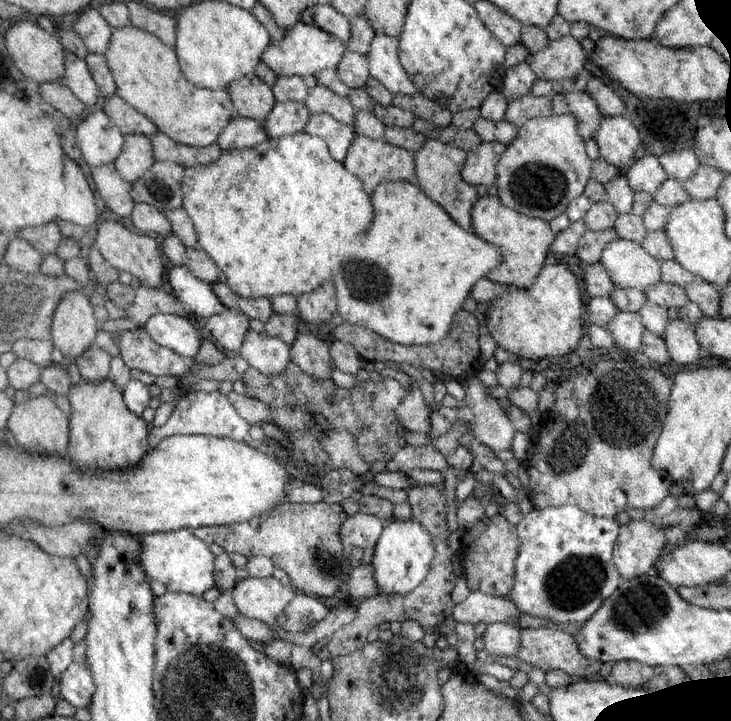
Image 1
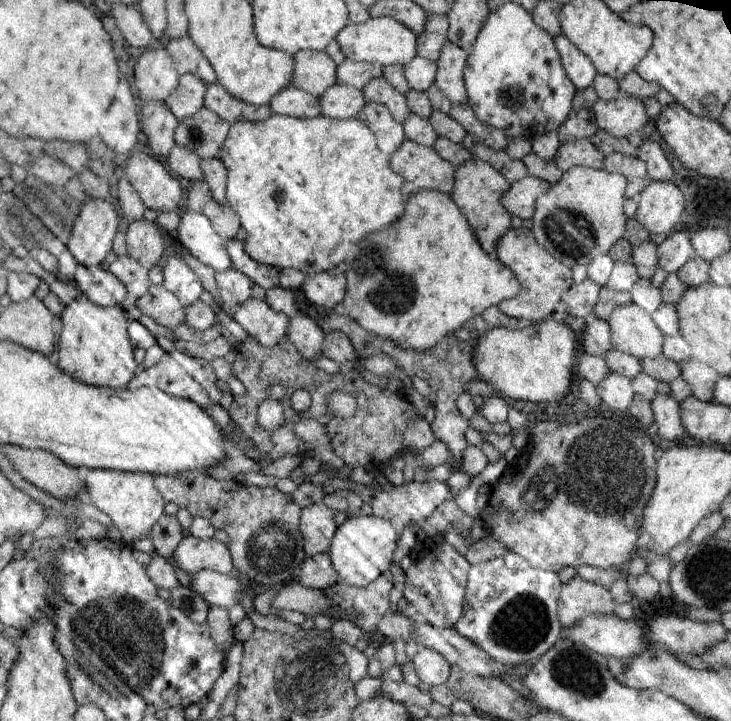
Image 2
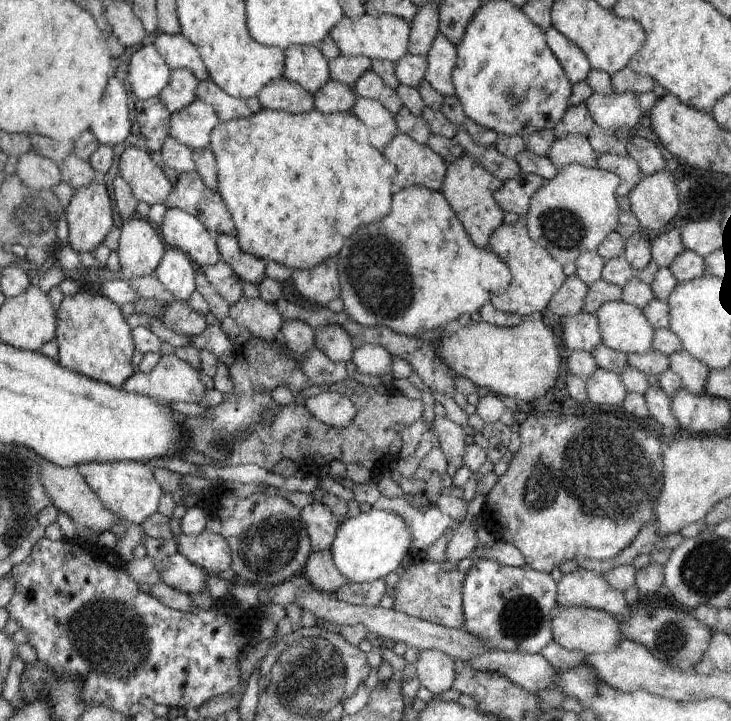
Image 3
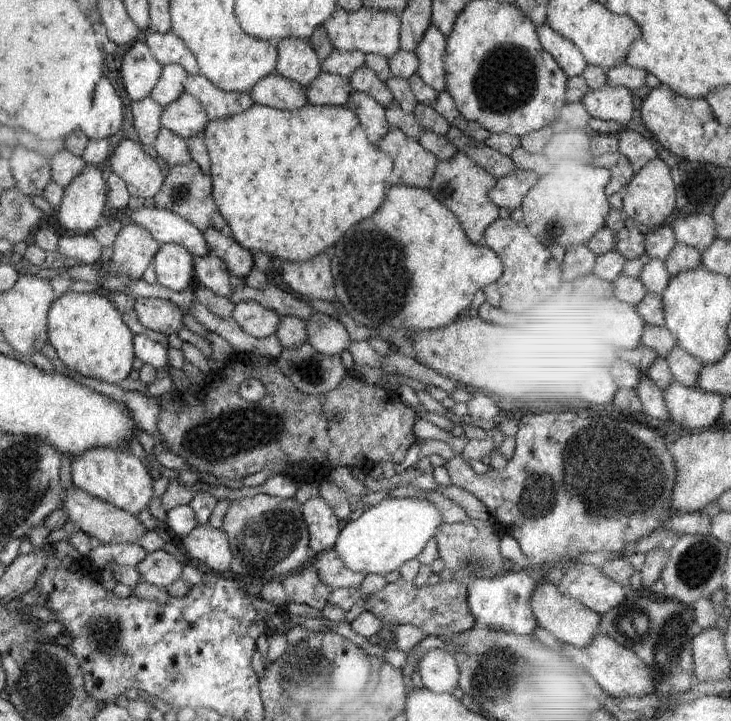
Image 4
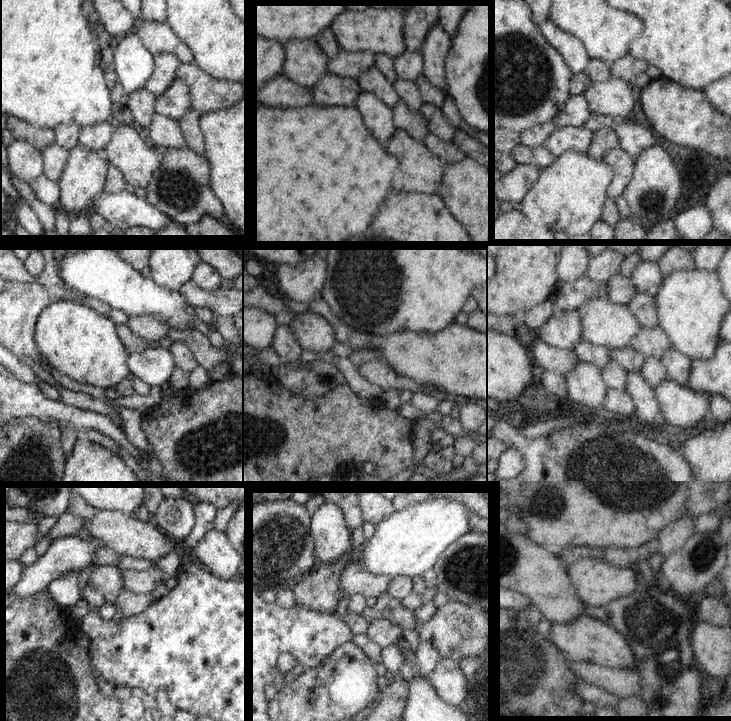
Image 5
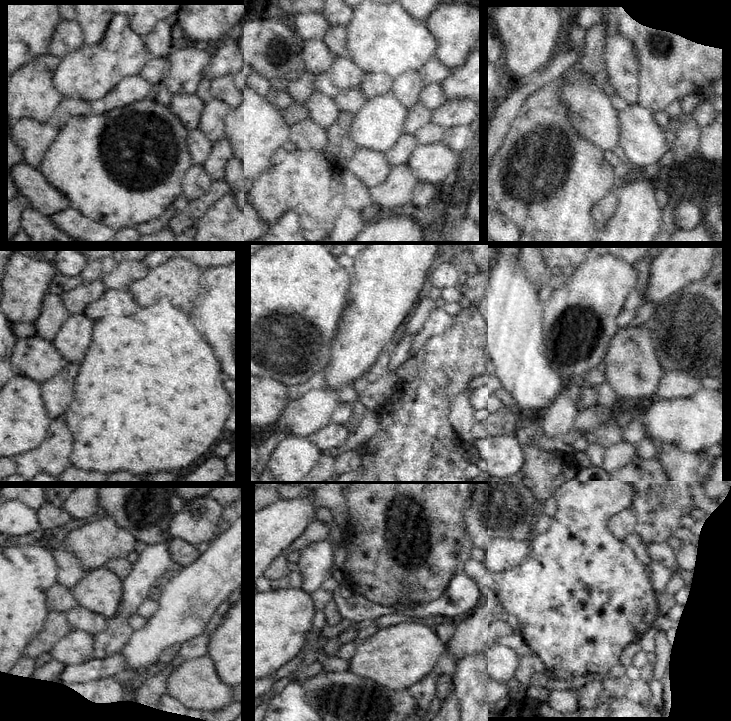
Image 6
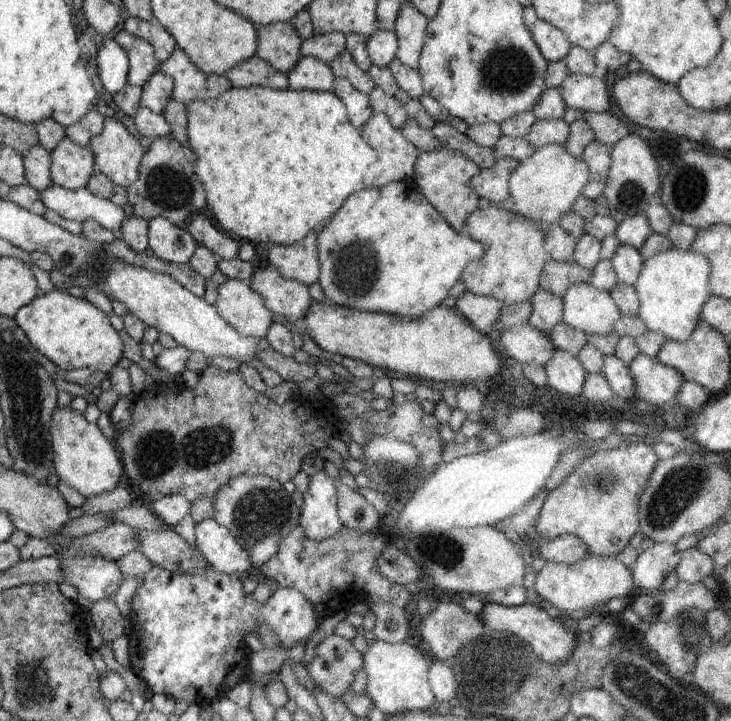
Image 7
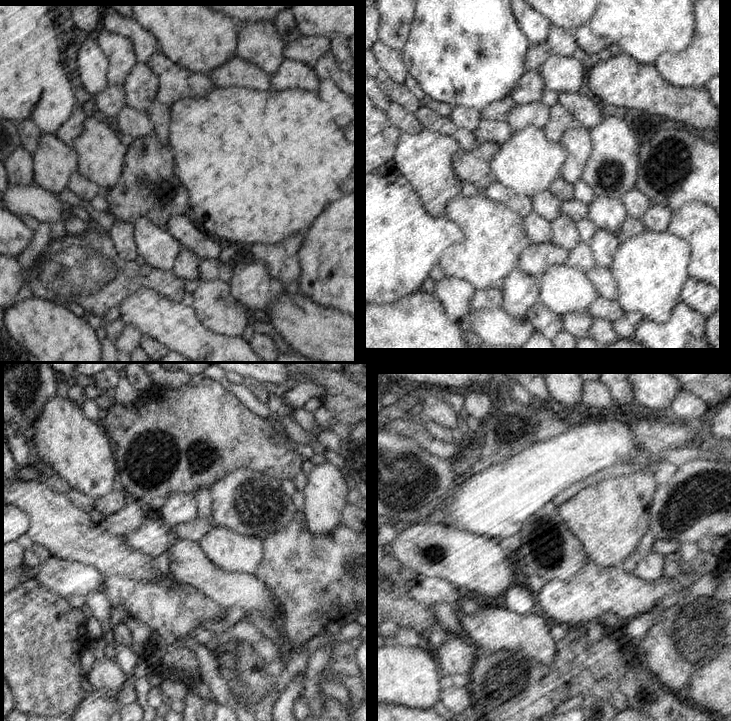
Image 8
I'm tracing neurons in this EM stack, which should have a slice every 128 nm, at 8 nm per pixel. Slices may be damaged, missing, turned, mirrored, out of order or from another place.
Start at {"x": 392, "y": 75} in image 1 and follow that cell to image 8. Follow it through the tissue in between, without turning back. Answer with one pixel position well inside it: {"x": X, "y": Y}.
{"x": 397, "y": 14}

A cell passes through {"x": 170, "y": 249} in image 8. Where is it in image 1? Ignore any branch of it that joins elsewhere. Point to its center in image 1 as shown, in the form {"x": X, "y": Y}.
{"x": 175, "y": 332}

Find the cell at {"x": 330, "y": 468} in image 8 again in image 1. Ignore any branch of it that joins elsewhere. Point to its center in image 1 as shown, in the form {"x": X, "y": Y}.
{"x": 361, "y": 532}

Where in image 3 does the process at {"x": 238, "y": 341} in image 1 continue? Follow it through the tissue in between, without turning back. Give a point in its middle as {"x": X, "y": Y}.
{"x": 221, "y": 276}

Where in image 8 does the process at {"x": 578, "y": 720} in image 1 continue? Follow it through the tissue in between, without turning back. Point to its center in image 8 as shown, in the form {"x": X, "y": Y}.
{"x": 409, "y": 677}

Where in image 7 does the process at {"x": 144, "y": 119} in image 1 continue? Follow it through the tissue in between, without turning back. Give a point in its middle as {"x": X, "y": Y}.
{"x": 164, "y": 44}

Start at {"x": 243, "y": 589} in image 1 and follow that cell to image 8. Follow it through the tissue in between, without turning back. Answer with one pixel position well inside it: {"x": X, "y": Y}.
{"x": 233, "y": 553}

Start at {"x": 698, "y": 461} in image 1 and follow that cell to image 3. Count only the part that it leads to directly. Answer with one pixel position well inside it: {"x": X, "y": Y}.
{"x": 700, "y": 471}

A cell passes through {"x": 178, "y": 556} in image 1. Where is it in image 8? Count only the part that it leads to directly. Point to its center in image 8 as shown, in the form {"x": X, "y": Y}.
{"x": 78, "y": 450}

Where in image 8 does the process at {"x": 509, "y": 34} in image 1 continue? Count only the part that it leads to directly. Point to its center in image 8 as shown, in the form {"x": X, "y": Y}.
{"x": 532, "y": 24}

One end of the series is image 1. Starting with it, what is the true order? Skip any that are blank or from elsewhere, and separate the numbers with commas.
1, 2, 3, 4, 5, 6, 7, 8

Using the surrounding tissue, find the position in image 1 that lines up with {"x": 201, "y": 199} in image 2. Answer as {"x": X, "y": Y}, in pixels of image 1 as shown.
{"x": 165, "y": 246}

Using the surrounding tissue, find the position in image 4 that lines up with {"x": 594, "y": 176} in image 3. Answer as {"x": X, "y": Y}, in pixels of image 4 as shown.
{"x": 594, "y": 176}

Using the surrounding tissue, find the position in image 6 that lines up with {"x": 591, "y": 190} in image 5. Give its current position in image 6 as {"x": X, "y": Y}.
{"x": 258, "y": 103}

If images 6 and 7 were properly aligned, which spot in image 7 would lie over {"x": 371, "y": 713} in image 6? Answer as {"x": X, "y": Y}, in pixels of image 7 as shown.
{"x": 29, "y": 456}

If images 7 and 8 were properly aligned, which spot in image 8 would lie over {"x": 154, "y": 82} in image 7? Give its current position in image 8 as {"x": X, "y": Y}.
{"x": 142, "y": 87}

